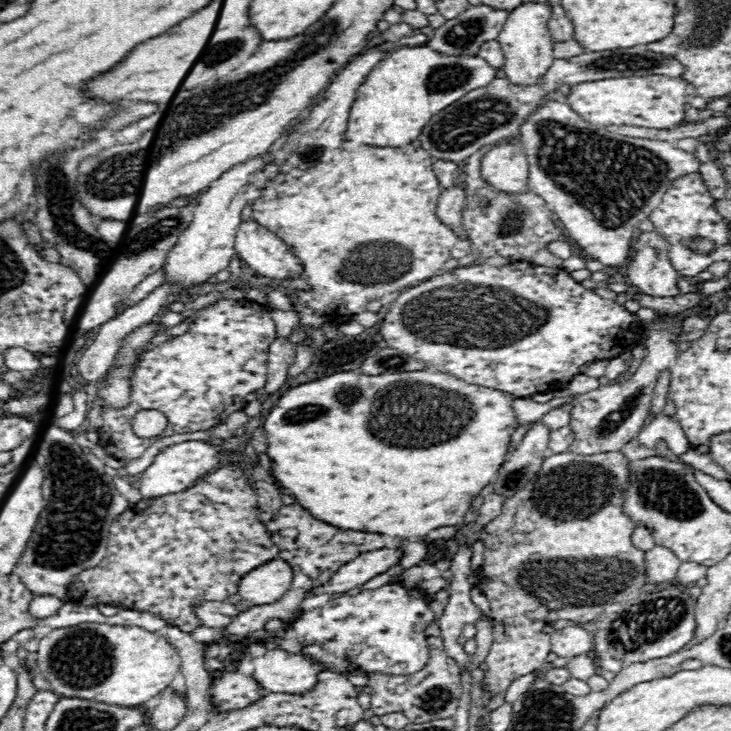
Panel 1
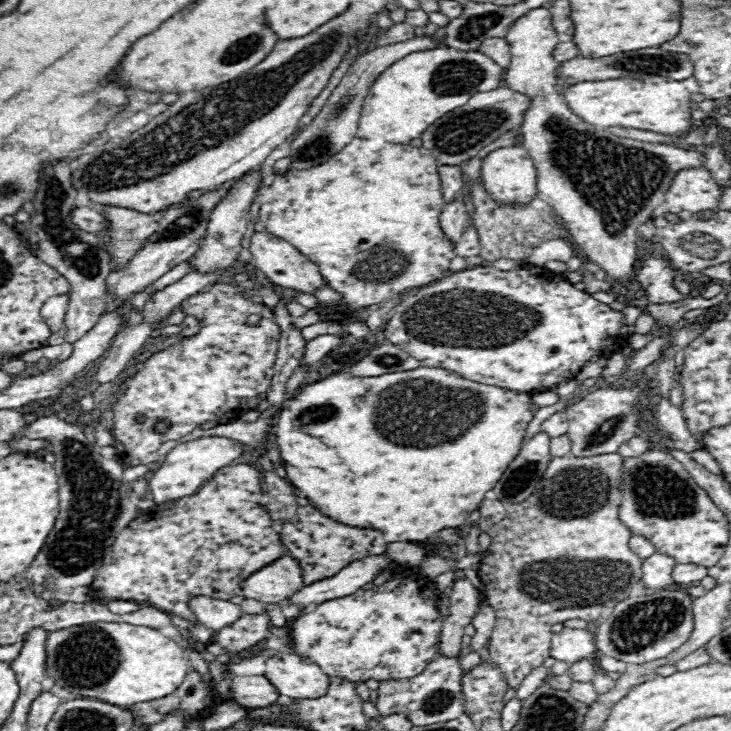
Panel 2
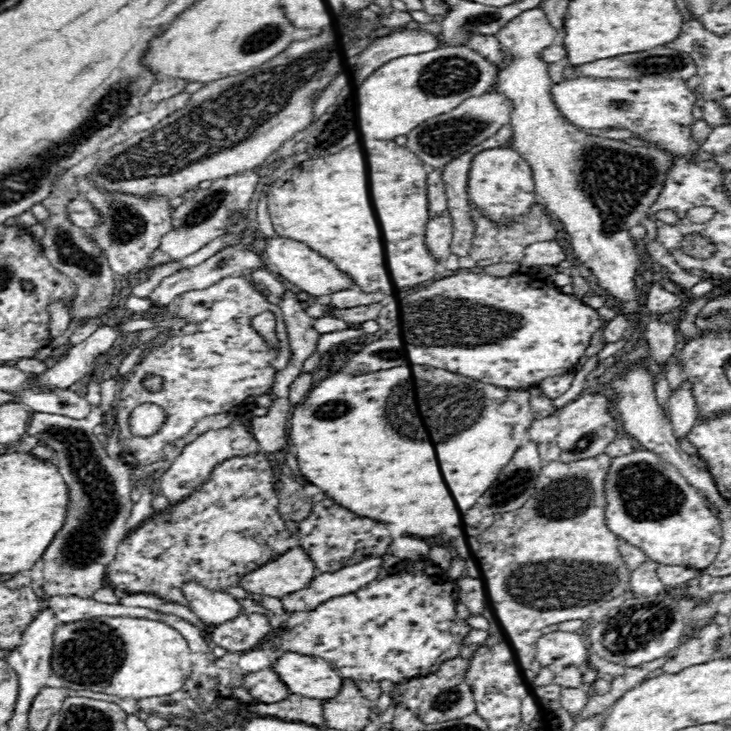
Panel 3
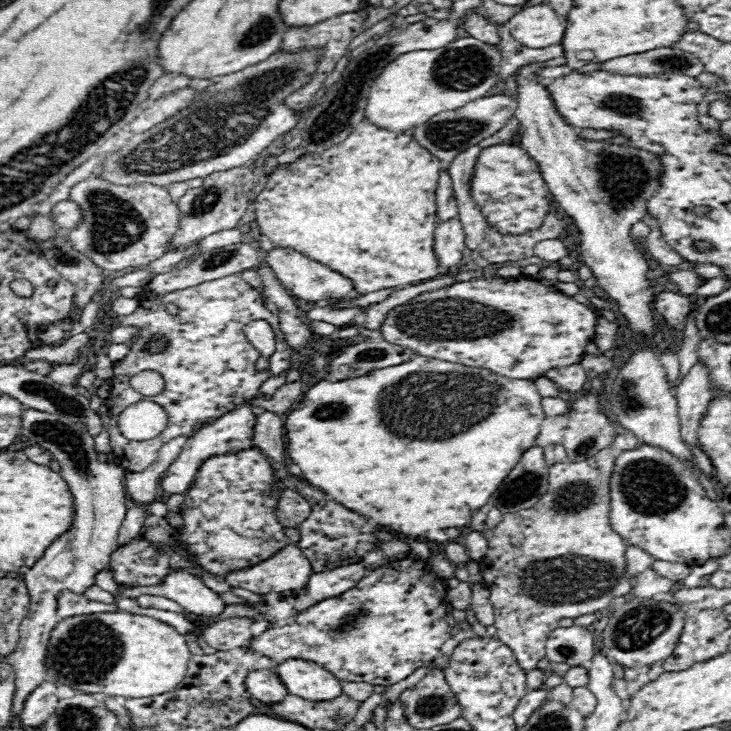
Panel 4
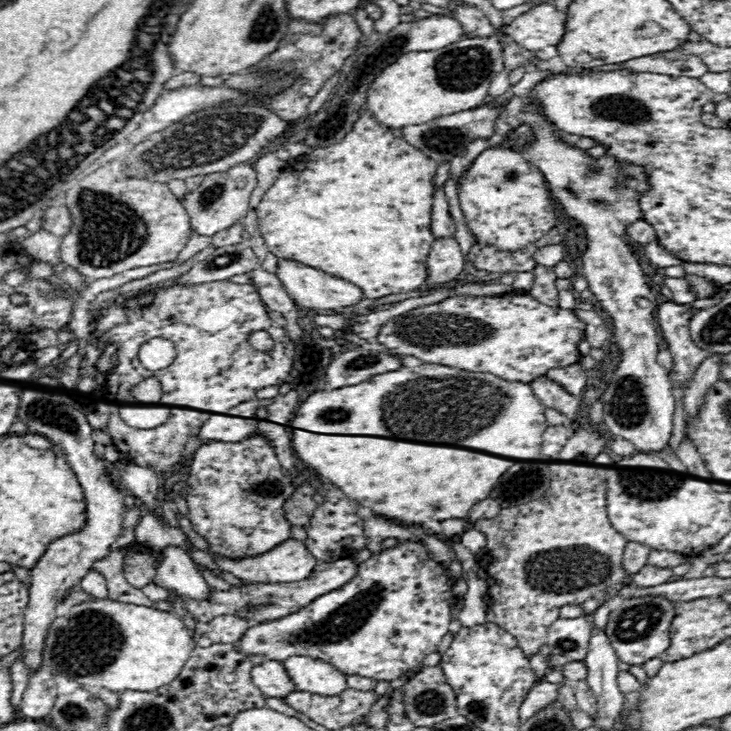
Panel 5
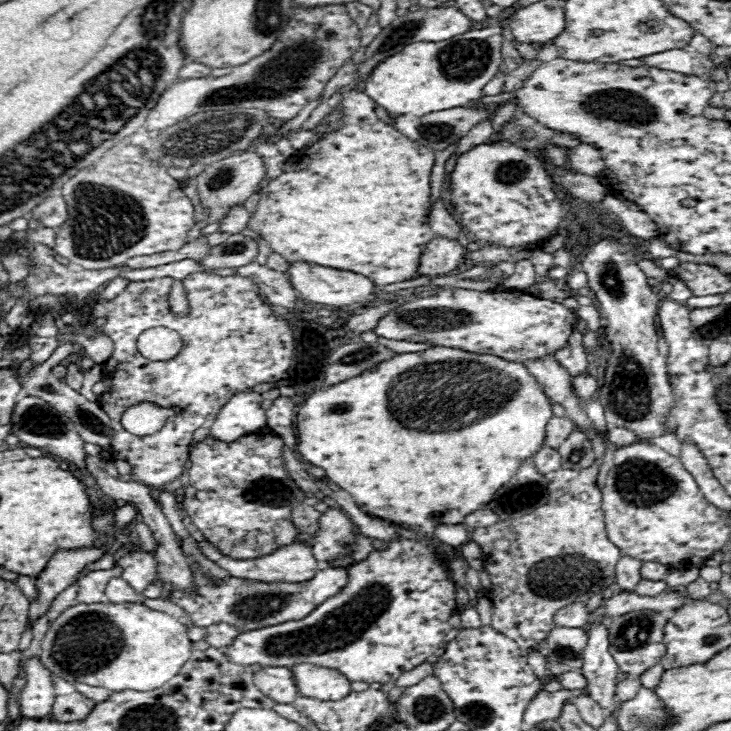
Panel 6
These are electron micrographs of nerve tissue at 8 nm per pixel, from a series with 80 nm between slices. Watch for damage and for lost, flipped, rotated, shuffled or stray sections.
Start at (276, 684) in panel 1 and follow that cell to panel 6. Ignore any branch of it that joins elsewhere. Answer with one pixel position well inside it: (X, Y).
(314, 681)

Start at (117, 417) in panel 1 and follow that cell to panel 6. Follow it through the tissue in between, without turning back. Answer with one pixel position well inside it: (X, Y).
(232, 340)

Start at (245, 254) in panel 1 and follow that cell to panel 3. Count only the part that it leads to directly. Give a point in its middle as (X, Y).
(310, 271)

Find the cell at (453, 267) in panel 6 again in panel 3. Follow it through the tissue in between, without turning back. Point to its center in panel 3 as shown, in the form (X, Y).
(439, 232)

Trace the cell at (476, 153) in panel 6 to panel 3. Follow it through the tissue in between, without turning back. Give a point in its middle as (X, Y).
(501, 186)

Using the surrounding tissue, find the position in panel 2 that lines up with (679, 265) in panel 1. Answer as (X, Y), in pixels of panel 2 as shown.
(681, 266)

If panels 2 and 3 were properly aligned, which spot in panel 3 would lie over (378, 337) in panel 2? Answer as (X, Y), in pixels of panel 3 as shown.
(389, 334)

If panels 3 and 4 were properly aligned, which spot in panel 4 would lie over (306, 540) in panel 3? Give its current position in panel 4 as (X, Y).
(298, 542)

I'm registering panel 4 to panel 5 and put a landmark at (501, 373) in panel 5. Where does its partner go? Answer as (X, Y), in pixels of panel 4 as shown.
(502, 362)

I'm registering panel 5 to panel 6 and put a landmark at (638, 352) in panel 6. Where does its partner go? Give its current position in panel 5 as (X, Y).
(637, 359)

